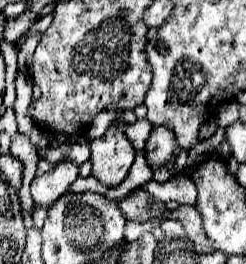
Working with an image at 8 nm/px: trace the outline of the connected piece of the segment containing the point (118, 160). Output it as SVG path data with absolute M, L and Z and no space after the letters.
M114 124L100 138L90 140L92 176L106 186L116 186L126 178L134 156L136 148L130 138Z

